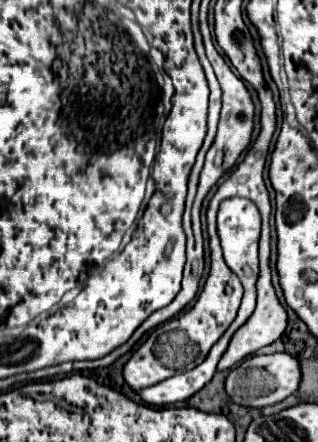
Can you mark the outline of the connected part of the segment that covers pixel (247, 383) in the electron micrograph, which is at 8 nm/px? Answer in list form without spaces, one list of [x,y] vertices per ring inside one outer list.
[[[274,353],[274,355],[254,355],[234,367],[226,379],[226,393],[230,399],[244,407],[268,407],[284,401],[288,395],[296,393],[302,381],[300,363],[290,353]]]

